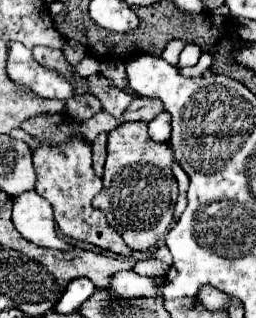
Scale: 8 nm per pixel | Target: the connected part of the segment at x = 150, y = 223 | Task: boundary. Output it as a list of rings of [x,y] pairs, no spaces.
[[[126,122],[108,134],[108,158],[102,176],[104,188],[92,200],[92,206],[106,214],[110,226],[122,234],[132,250],[148,250],[168,232],[178,196],[172,162],[174,154],[170,144],[154,142],[148,136],[146,122]]]

